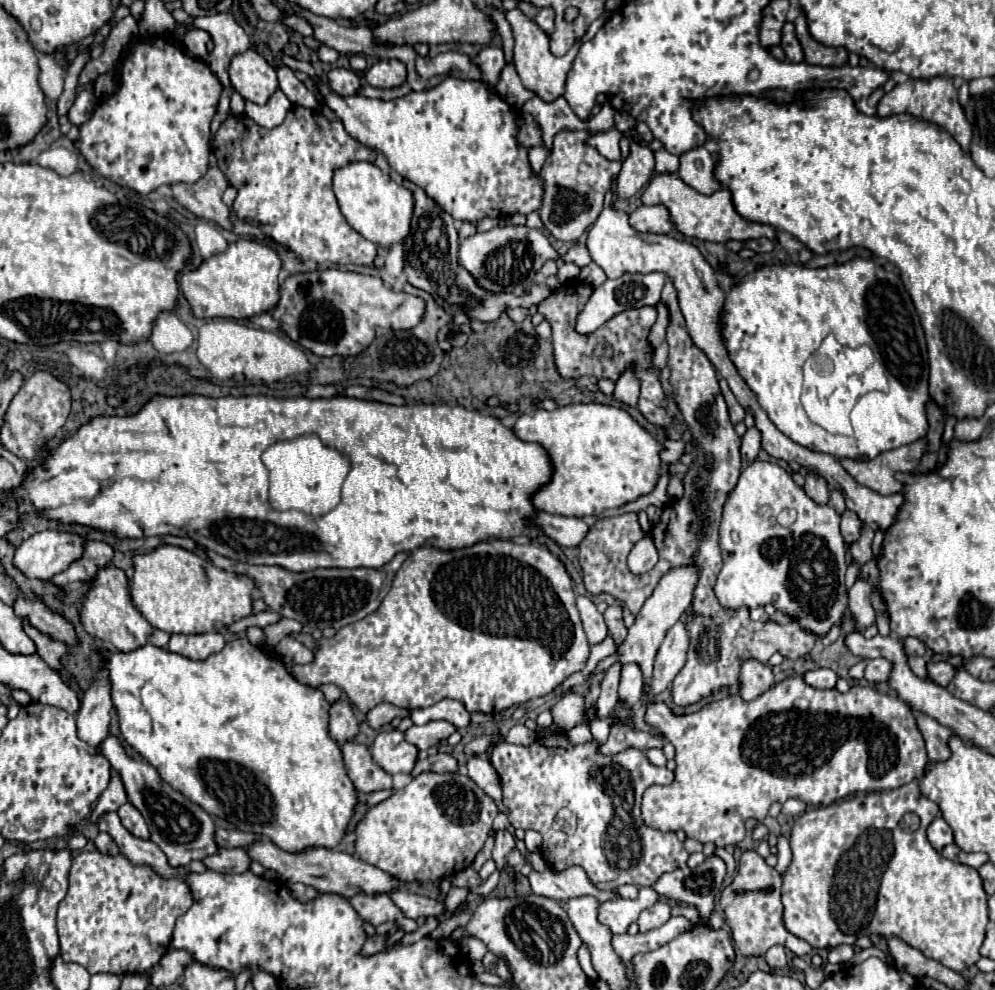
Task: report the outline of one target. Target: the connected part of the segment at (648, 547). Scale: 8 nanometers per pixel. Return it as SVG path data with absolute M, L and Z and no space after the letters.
M646 532L646 536L644 536L644 540L638 540L636 544L634 544L634 548L630 551L630 554L627 558L627 565L629 570L633 574L642 574L650 571L658 562L659 555L656 552L656 546L652 544L652 538L648 536L648 532Z

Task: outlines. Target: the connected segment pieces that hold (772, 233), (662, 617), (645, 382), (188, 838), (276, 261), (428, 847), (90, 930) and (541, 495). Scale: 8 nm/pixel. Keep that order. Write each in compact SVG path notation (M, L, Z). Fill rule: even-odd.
M656 174L652 178L652 182L646 186L644 190L644 204L662 204L670 210L672 222L674 226L686 234L686 236L694 236L700 240L710 240L710 242L728 242L728 240L750 240L750 238L770 238L776 240L776 230L772 226L766 224L758 224L758 222L748 222L744 220L734 204L732 204L732 194L722 188L710 196L704 196L700 192L696 192L694 188L690 188L688 184L684 184L676 174Z
M680 566L680 568L670 570L670 572L658 582L654 594L644 602L640 614L636 616L634 626L628 630L628 636L626 636L624 644L619 646L617 652L600 662L593 675L608 669L615 662L622 662L622 664L634 662L634 664L638 664L638 666L642 668L642 672L644 672L646 700L650 700L650 688L648 688L648 686L650 686L652 662L654 662L656 650L658 650L660 642L664 640L666 632L668 632L668 630L680 620L680 616L688 610L688 604L692 604L692 592L694 592L696 580L698 580L698 568L696 568L696 566Z
M572 280L564 286L560 286L550 298L542 300L538 304L538 312L550 322L552 326L552 346L554 346L554 360L556 360L556 370L562 378L582 378L582 376L596 376L596 378L610 378L616 380L630 364L634 366L634 374L642 384L642 394L638 400L638 410L642 416L656 424L668 428L668 438L680 440L682 430L674 426L674 420L668 416L666 410L660 408L660 400L664 398L664 390L658 378L658 372L654 372L652 362L650 362L650 348L648 348L648 332L652 324L656 322L656 308L638 308L638 310L624 310L604 322L596 332L592 334L578 334L574 330L576 324L576 312L584 308L588 296L592 292L592 286Z
M108 736L104 740L102 754L108 758L112 768L118 770L118 774L122 776L130 804L138 808L138 812L144 816L148 824L150 840L168 856L168 862L172 866L186 866L192 860L204 860L206 856L212 856L218 852L218 846L214 840L216 826L210 814L202 810L198 804L184 798L172 786L164 784L158 770L152 764L148 764L146 760L128 758L124 748L114 736Z
M240 238L226 246L222 254L204 258L196 270L184 270L180 276L180 290L196 318L252 318L268 312L280 298L280 258L264 244Z
M422 772L412 778L412 782L400 790L394 790L390 798L368 808L364 818L356 824L356 854L378 868L384 868L392 876L406 882L436 882L444 876L452 876L468 868L476 854L482 850L488 832L492 830L492 820L498 814L498 806L490 796L486 796L472 778L460 772Z
M98 850L76 854L70 868L70 888L58 904L56 928L60 936L60 956L64 962L76 962L90 974L138 974L150 970L168 952L174 922L192 906L192 894L184 880L164 880L148 866L132 866L126 856L110 856Z
M570 404L570 406L556 408L552 412L544 408L534 408L532 412L526 412L516 420L516 424L512 426L512 432L524 442L538 442L550 456L550 462L552 462L550 482L546 482L532 494L534 508L550 514L586 518L586 516L600 516L604 510L620 508L622 504L652 492L662 466L658 456L662 450L662 444L654 440L654 436L646 432L626 410L616 406Z

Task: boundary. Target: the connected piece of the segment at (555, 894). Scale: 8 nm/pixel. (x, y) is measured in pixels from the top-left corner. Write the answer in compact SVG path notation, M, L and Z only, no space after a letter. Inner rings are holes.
M572 866L564 872L556 870L546 870L546 872L530 872L528 882L534 894L554 898L560 902L566 902L576 896L596 896L600 902L606 902L610 898L616 898L614 892L610 890L598 890L594 884L588 880L586 872L580 866Z

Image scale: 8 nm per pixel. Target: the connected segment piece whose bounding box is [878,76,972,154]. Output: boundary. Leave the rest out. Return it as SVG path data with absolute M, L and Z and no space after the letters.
M934 76L930 80L910 78L904 84L896 84L894 90L884 94L884 98L878 102L878 116L886 118L886 116L894 116L894 114L912 114L916 118L932 122L938 128L942 128L944 132L948 132L962 146L962 150L966 154L970 152L972 126L970 126L970 122L964 116L964 110L962 110L960 102L958 102L956 86L952 84L950 78L946 78L946 76Z

